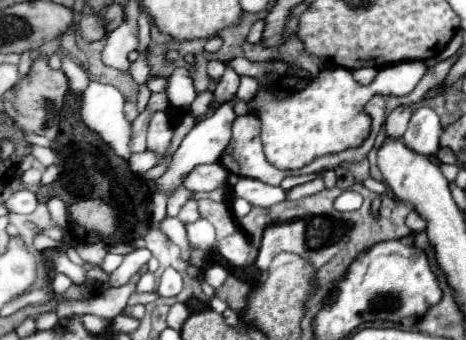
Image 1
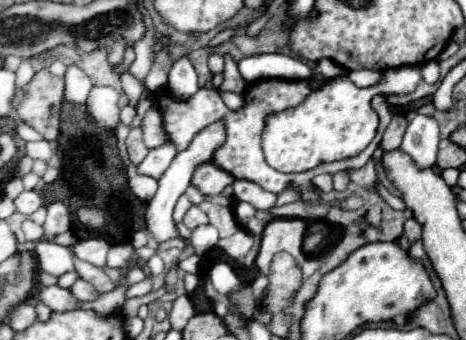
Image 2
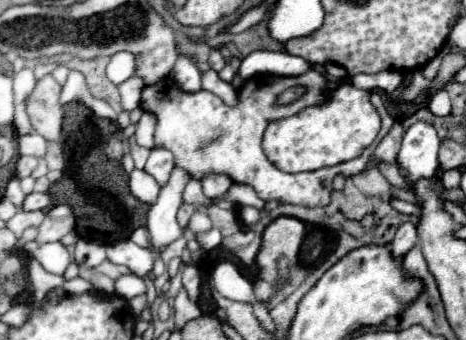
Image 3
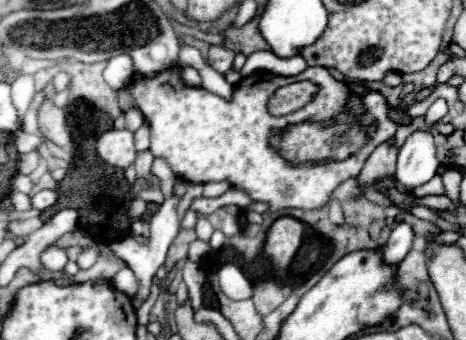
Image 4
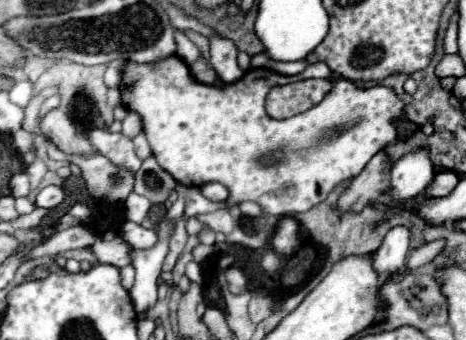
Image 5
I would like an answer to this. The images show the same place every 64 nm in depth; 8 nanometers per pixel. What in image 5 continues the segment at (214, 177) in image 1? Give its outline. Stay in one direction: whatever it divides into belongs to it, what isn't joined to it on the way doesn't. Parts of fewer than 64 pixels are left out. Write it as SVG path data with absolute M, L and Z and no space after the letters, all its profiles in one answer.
M208 182L200 190L212 202L224 202L228 198L228 188L224 184L220 184L220 182Z

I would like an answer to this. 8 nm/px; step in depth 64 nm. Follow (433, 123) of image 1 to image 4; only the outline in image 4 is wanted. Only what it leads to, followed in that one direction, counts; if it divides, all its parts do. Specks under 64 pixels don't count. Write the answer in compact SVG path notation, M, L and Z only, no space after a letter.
M414 132L398 152L396 164L396 182L414 190L420 184L426 184L438 172L436 146L430 132Z

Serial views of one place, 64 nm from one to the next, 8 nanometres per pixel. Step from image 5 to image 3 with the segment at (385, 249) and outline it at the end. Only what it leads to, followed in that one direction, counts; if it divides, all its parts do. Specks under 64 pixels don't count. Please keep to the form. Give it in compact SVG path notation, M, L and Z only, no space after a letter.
M404 222L404 224L396 230L392 242L388 244L388 250L390 250L390 254L392 254L394 260L402 260L402 258L406 256L406 252L408 252L414 244L416 244L416 226L414 226L412 222Z

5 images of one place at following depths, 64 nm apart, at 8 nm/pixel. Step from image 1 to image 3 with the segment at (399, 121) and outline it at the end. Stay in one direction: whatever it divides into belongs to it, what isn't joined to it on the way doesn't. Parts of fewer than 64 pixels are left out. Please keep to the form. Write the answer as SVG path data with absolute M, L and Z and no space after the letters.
M396 122L394 128L388 132L388 136L386 136L386 138L378 144L378 148L374 150L374 156L372 156L372 160L368 162L368 166L378 166L380 162L388 162L388 164L396 162L402 136L404 136L404 130L402 130L402 126Z

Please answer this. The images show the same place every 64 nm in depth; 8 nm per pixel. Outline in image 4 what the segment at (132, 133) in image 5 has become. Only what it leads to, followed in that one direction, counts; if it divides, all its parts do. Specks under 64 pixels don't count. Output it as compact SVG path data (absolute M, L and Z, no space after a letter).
M130 108L128 112L124 112L124 116L126 116L126 130L130 132L136 132L144 124L144 116L140 114L138 108Z

